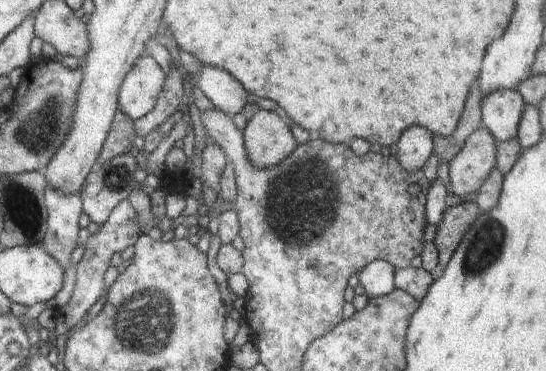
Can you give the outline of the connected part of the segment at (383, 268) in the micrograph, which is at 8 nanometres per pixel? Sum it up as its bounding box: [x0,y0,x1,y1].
[358,260,396,298]

